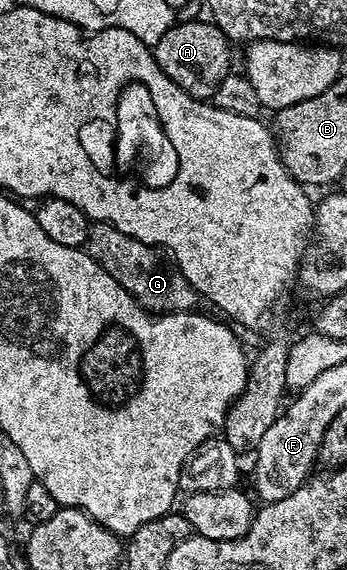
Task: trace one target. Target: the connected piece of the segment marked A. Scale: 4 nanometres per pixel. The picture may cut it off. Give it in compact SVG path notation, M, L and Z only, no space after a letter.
M213 21L207 23L182 23L175 22L160 37L158 43L153 44L154 59L160 65L160 69L184 93L188 93L193 99L203 101L213 100L216 89L220 89L220 81L224 81L226 75L231 74L230 67L231 40L218 28Z

